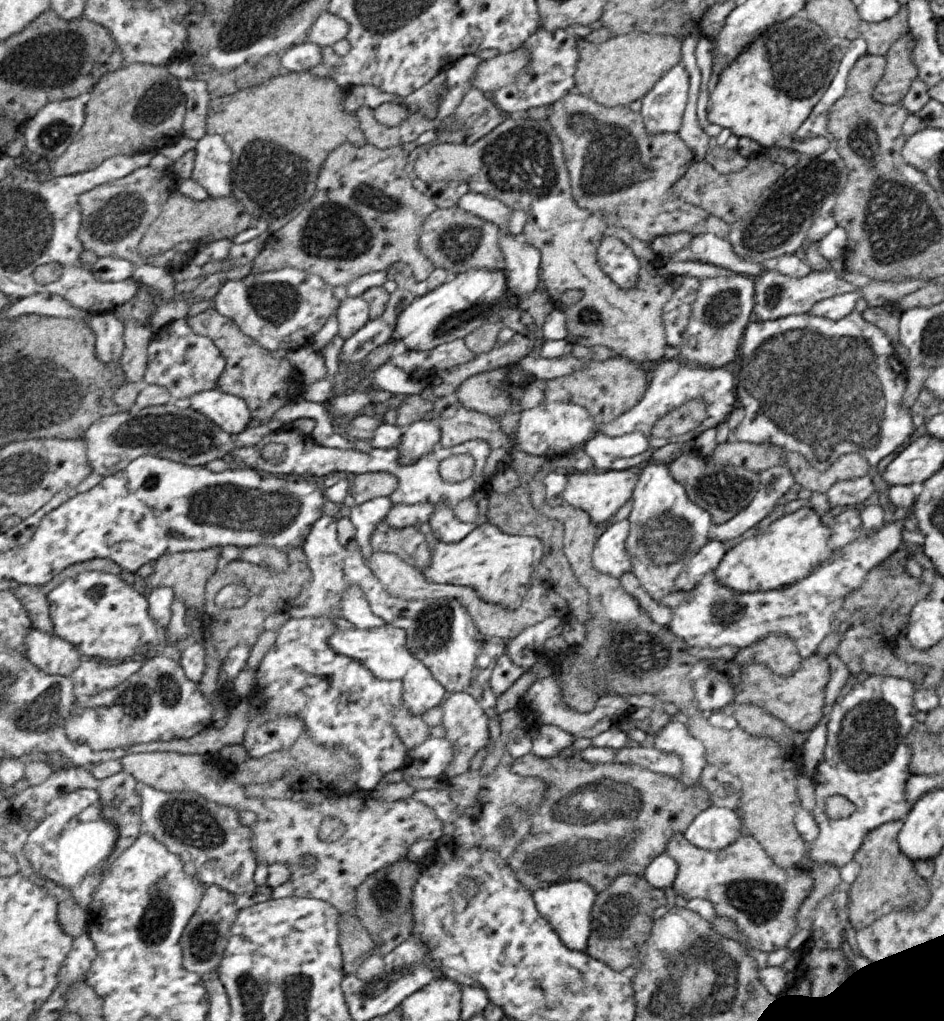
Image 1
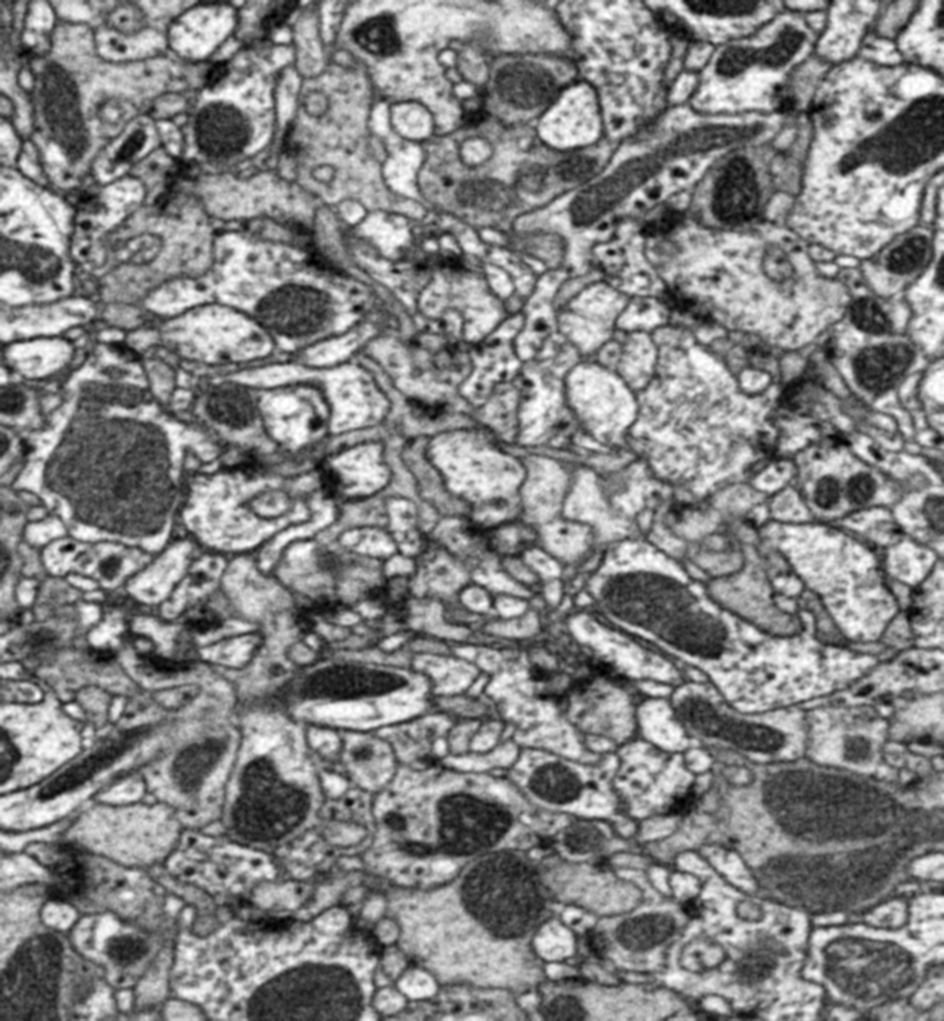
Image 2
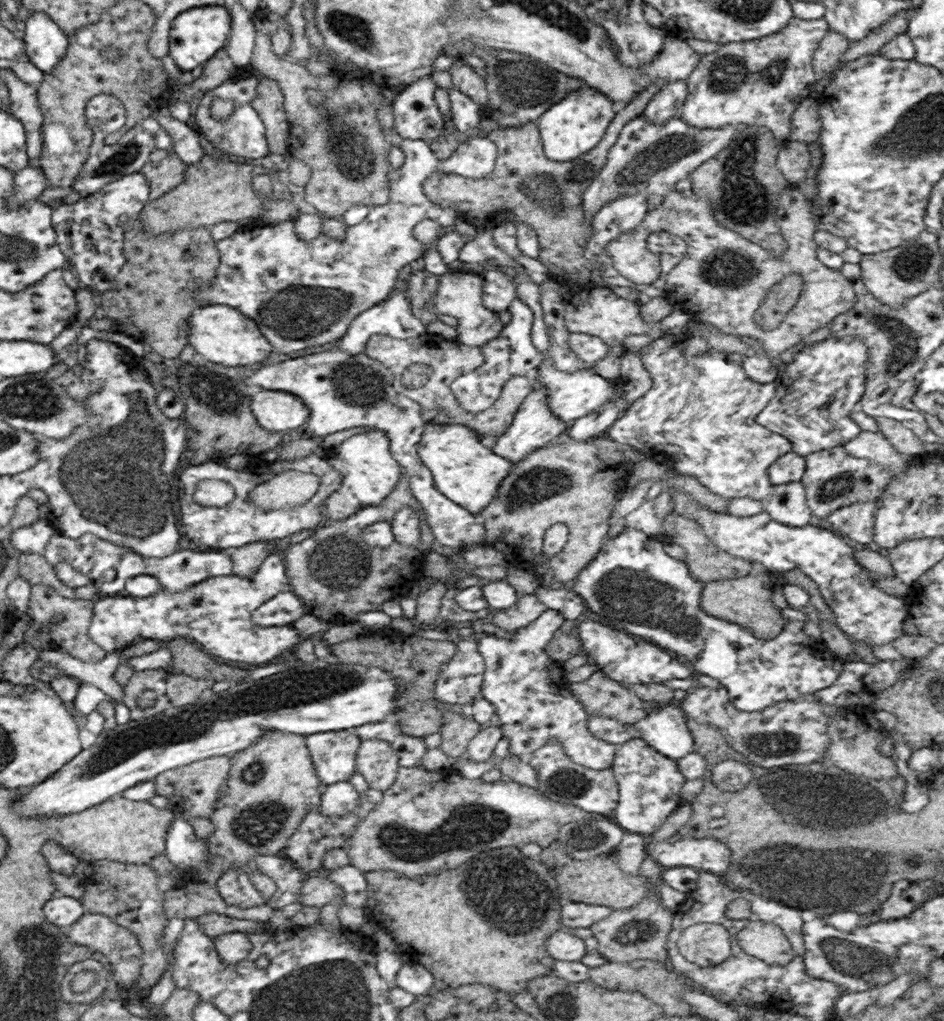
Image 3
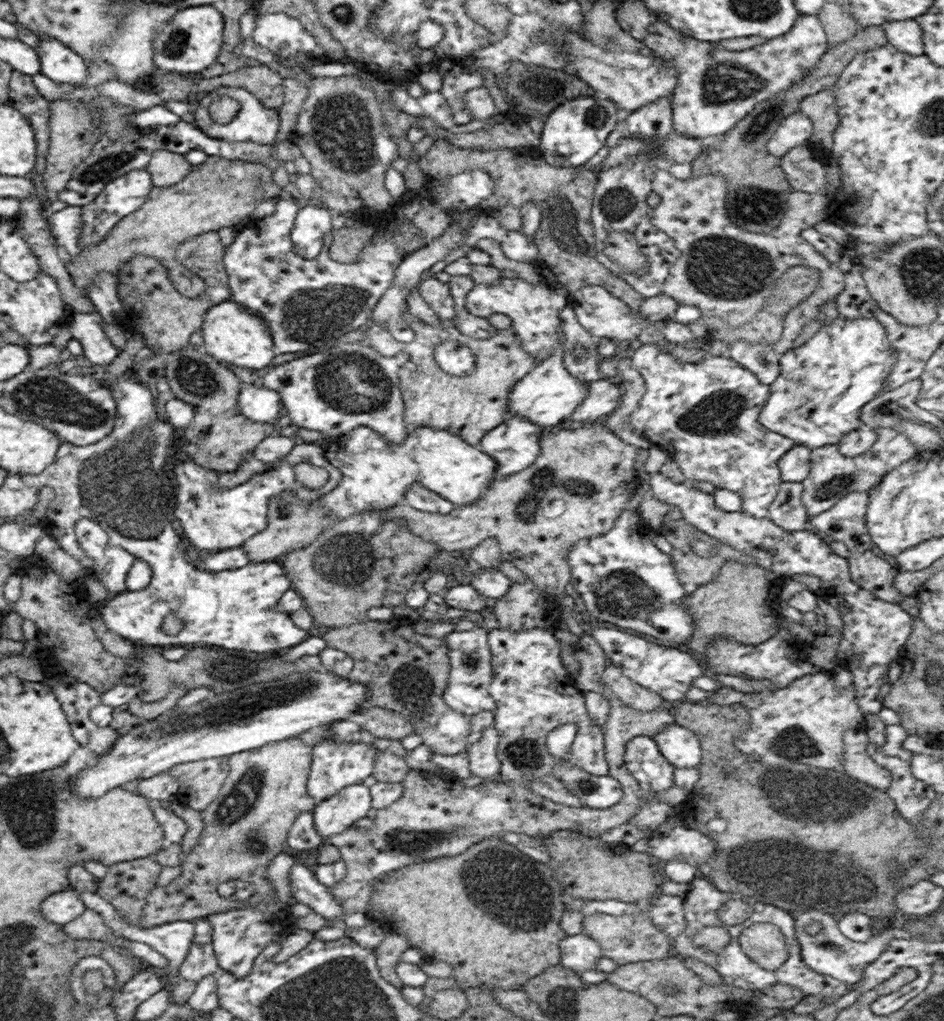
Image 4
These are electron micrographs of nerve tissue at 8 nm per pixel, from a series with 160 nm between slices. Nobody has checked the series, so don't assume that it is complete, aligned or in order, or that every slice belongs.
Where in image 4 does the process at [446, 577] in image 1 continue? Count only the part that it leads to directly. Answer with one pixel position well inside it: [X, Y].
[374, 472]

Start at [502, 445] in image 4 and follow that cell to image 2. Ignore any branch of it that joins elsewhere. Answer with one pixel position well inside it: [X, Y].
[543, 419]

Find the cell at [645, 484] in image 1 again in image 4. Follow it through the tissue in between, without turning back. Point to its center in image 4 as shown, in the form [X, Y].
[259, 406]

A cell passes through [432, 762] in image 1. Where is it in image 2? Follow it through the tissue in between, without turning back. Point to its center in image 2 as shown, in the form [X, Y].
[642, 314]

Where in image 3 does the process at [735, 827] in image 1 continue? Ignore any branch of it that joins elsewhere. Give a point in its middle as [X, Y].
[415, 116]

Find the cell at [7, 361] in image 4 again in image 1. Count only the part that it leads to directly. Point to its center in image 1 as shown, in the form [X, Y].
[925, 455]

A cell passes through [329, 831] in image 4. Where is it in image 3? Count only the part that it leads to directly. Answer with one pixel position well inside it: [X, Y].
[337, 800]

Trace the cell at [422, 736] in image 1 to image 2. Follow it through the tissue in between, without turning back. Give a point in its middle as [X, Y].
[638, 354]

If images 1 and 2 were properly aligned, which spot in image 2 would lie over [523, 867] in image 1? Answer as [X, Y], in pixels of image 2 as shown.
[589, 170]

